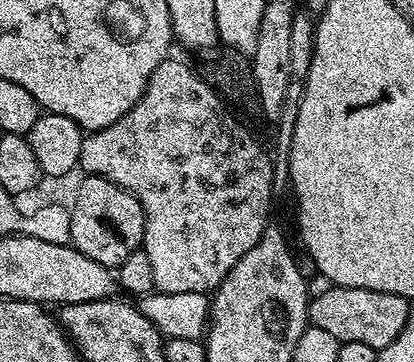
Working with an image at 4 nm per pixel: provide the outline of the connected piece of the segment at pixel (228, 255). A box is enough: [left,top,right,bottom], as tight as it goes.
[79,59,275,294]

